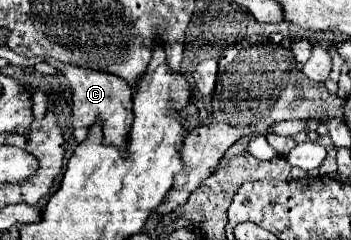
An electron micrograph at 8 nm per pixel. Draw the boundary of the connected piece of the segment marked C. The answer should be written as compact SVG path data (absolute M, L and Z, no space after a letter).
M61 61L57 65L59 65L57 69L65 75L65 79L73 89L73 127L91 127L101 117L105 143L113 143L125 149L125 139L127 139L125 135L129 135L129 125L133 121L133 111L131 111L133 91L127 85L127 81L111 73L83 69L77 65L65 65Z

